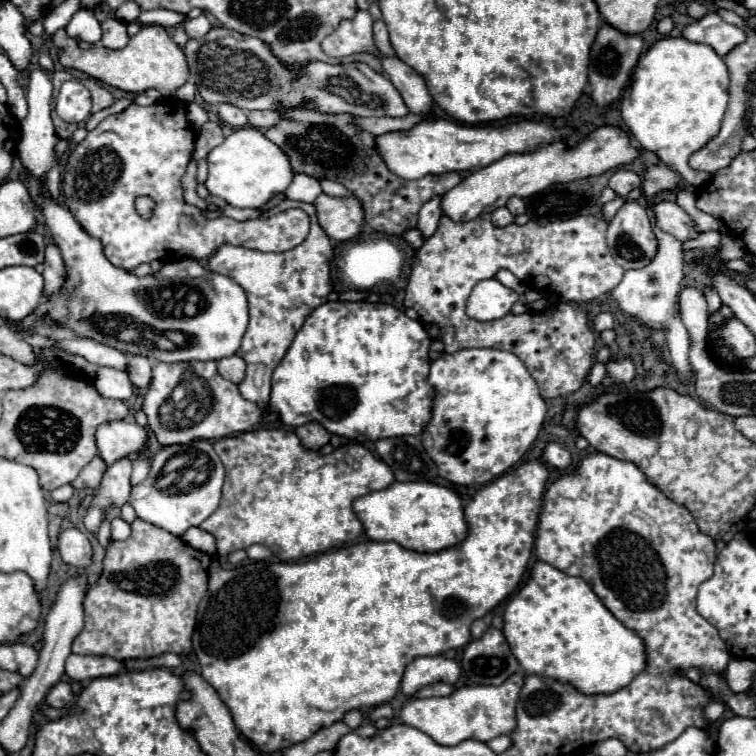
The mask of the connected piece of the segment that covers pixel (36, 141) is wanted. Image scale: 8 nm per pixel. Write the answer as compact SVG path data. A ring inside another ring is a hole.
M41 69L33 70L28 76L26 87L26 101L28 101L28 115L20 121L20 141L18 141L18 155L34 179L44 179L48 169L54 165L54 145L58 143L58 135L52 125L53 84L49 74Z

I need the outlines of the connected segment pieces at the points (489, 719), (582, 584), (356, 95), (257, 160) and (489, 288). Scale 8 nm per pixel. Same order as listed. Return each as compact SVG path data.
M516 673L506 683L498 687L482 687L482 685L464 685L448 697L430 697L430 699L410 699L402 705L400 719L430 735L440 745L458 745L466 739L490 741L498 735L510 733L514 729L514 703L518 701L518 691L522 689L524 675Z
M538 561L532 569L532 579L506 605L504 611L504 635L514 651L514 657L522 665L524 675L540 675L570 683L584 695L610 695L624 689L646 667L646 649L642 637L626 629L594 595L590 585L582 577L566 575L548 563Z
M216 27L216 29L210 29L202 39L190 39L186 43L186 49L184 49L184 55L186 55L186 61L188 61L188 67L190 67L190 77L192 81L196 83L198 91L200 91L200 97L204 99L204 103L208 105L218 105L218 103L230 103L230 105L236 105L244 111L254 111L254 109L274 109L276 105L280 107L296 107L296 105L302 105L304 101L310 103L312 107L318 107L318 111L330 111L330 113L350 113L354 117L404 117L408 115L408 107L406 103L402 101L398 89L386 79L382 77L380 73L372 71L370 67L366 67L364 63L346 63L346 65L328 65L328 63L310 63L310 67L302 67L300 71L290 71L288 67L282 67L282 63L278 63L278 59L274 59L274 55L270 55L270 49L266 47L264 41L256 39L256 37L248 37L248 35L242 35L242 33L236 33L236 31L230 31L230 29L224 29L224 27Z
M254 127L236 129L218 147L214 147L206 159L208 179L204 185L208 193L232 207L262 207L274 195L284 193L294 177L284 151L274 147L274 143L270 143L264 133Z
M496 279L478 281L468 297L466 313L476 321L494 321L508 315L510 307L520 299L520 295Z

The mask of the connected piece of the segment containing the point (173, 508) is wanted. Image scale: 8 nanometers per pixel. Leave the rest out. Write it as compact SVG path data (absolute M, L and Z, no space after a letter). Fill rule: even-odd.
M192 441L186 445L166 445L154 459L150 475L132 487L130 505L136 515L176 537L184 535L190 527L198 527L208 519L220 503L224 483L224 465L210 441Z

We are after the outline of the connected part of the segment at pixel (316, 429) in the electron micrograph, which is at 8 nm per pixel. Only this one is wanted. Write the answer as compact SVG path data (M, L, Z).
M306 423L306 425L298 427L296 435L302 439L302 445L312 451L318 451L320 447L324 447L330 441L330 433L318 423Z

